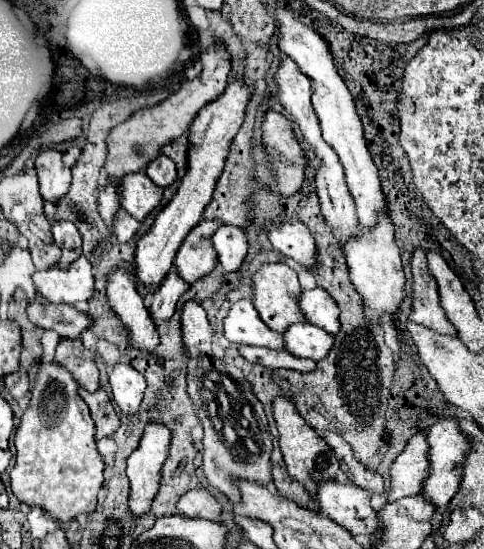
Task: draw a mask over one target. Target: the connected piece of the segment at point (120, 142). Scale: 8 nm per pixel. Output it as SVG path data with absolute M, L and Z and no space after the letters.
M213 41L213 45L199 55L199 59L203 63L203 71L195 79L185 81L179 87L179 91L169 95L163 103L151 109L141 109L133 113L133 117L129 117L125 123L111 129L107 137L107 145L109 145L109 155L105 163L107 177L123 177L127 173L145 171L149 161L159 157L161 147L183 135L189 129L193 117L199 113L199 109L223 93L231 73L231 53L221 45L221 41Z

